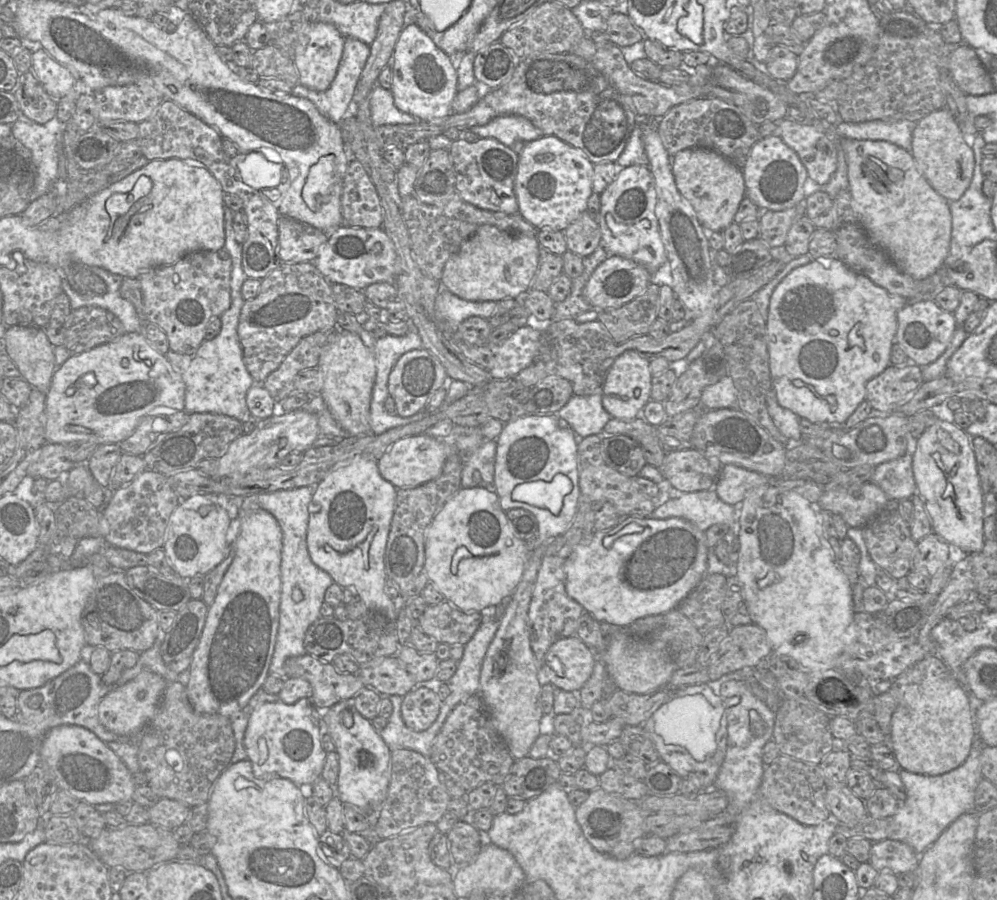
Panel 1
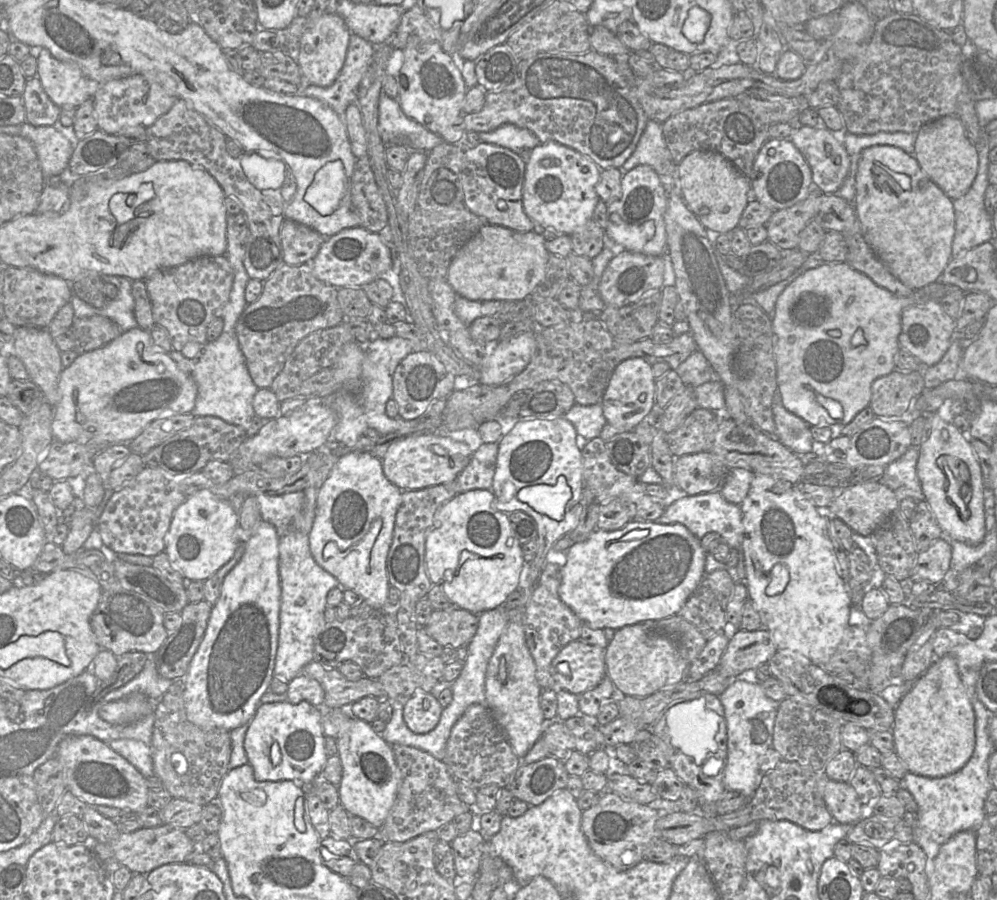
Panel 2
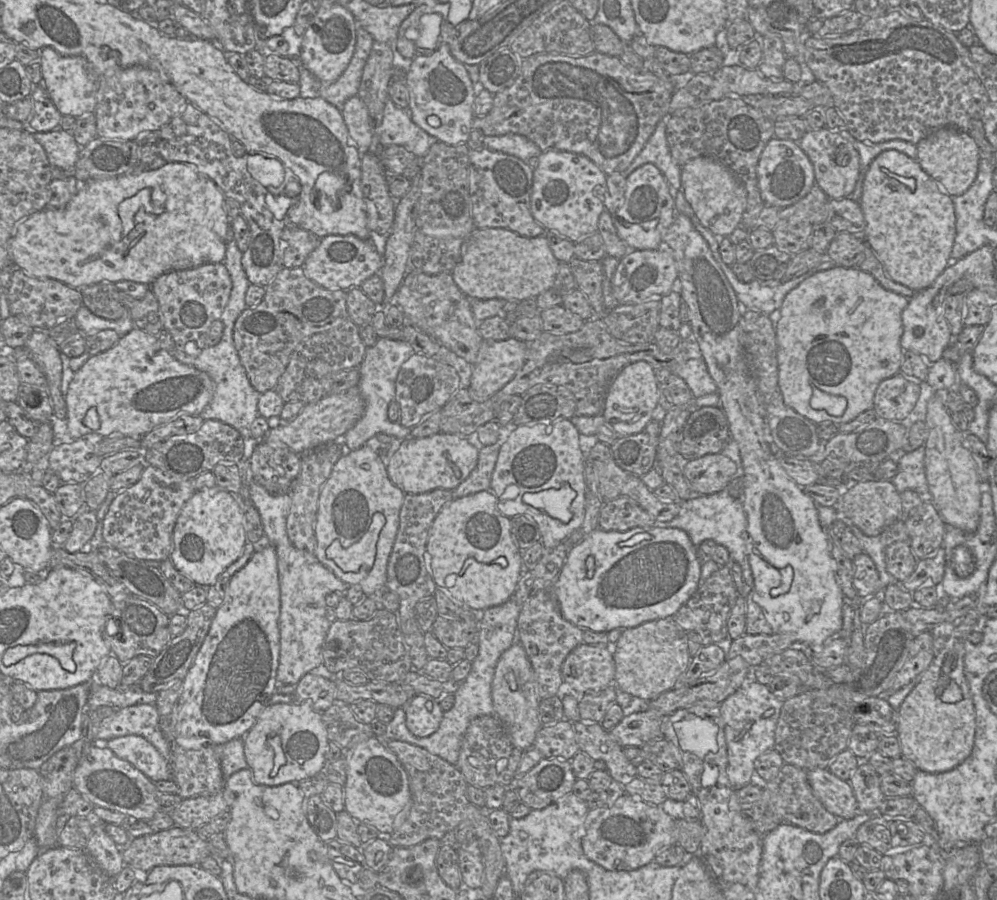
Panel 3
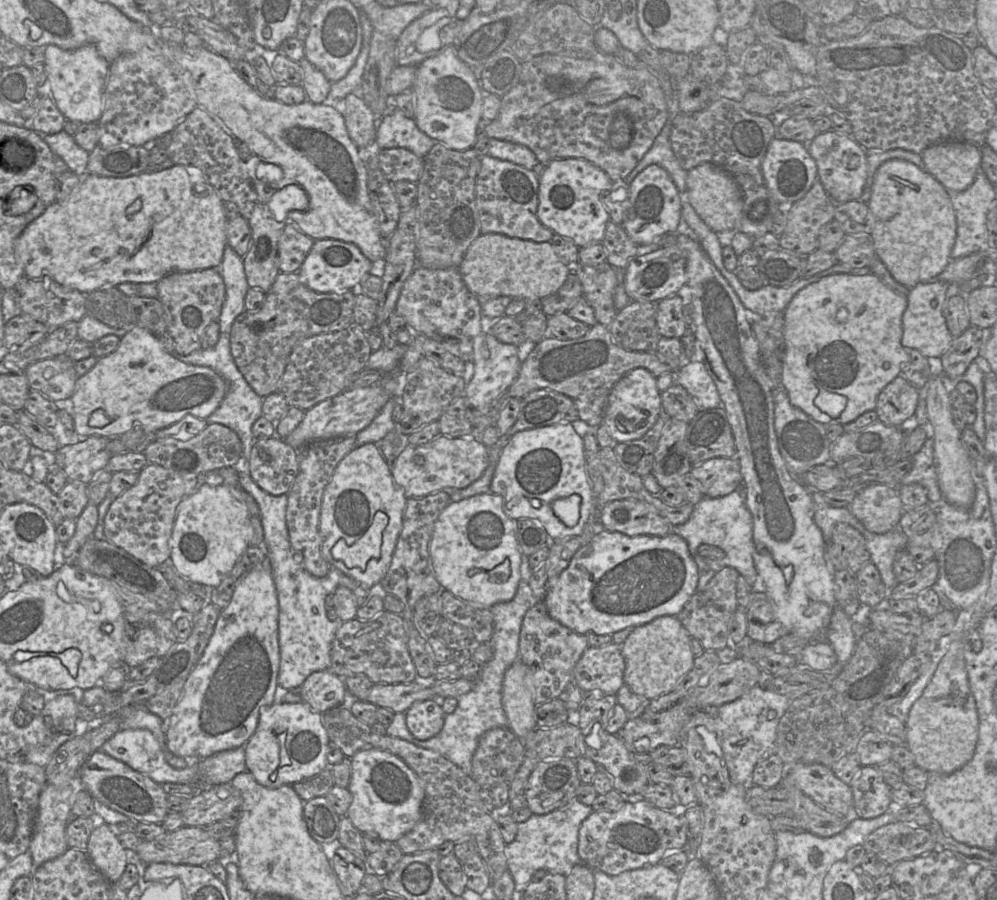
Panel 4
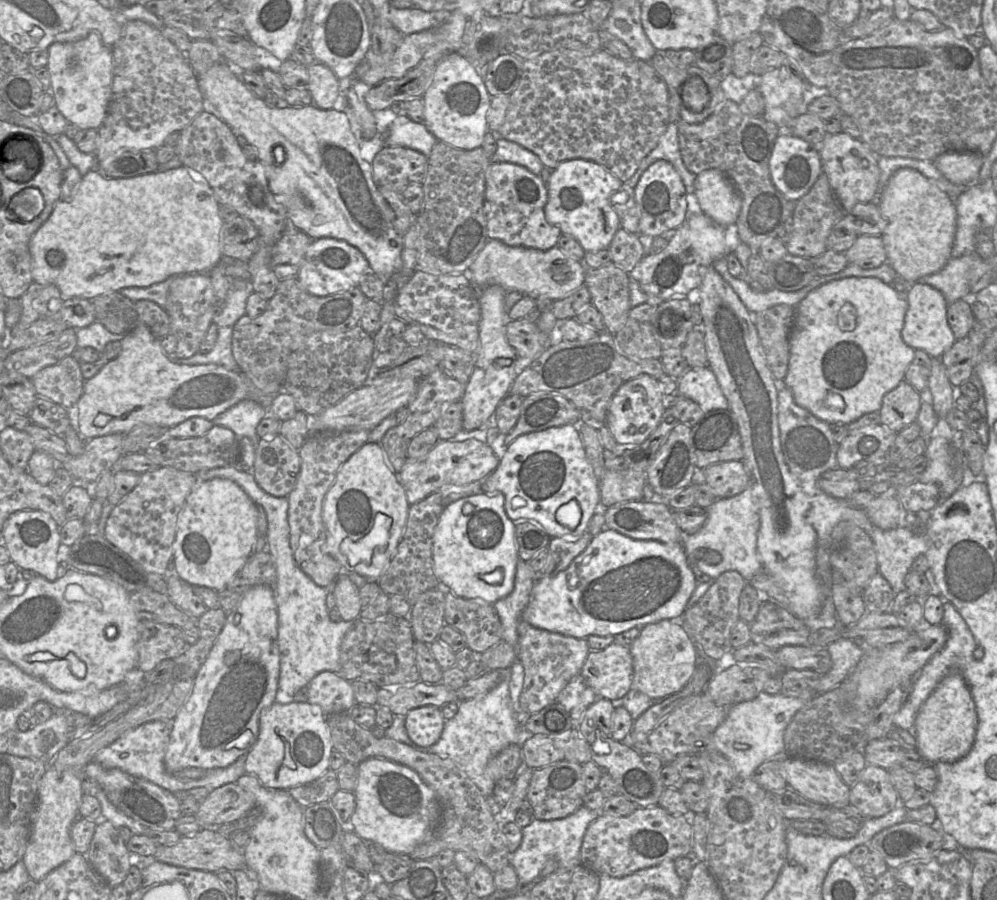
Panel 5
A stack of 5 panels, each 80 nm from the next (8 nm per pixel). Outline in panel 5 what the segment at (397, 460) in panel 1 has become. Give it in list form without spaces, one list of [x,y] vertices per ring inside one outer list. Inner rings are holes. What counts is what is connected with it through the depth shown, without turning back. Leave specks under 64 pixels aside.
[[[475,438],[462,441],[438,440],[436,445],[421,459],[407,458],[398,478],[402,484],[408,503],[415,504],[444,485],[466,485],[472,482],[482,482],[498,466],[500,460],[486,443]]]

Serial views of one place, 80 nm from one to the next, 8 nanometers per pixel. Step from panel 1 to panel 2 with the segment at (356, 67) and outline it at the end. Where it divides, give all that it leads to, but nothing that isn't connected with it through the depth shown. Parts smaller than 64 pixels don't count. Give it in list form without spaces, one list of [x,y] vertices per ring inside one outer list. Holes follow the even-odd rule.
[[[351,34],[343,66],[335,81],[327,87],[308,85],[302,90],[299,90],[298,94],[312,97],[325,103],[340,117],[340,120],[345,125],[345,110],[348,105],[356,102],[358,85],[364,72],[367,70],[371,62],[373,53],[374,46],[371,43],[358,35]]]

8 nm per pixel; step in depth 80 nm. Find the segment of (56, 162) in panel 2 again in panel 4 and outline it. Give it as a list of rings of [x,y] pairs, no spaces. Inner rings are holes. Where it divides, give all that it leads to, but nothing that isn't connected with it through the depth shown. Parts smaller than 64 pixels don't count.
[[[61,130],[58,133],[47,134],[43,140],[50,147],[54,156],[57,155],[64,160],[68,170],[79,176],[88,174],[87,163],[89,152],[78,146],[74,141],[74,137]]]

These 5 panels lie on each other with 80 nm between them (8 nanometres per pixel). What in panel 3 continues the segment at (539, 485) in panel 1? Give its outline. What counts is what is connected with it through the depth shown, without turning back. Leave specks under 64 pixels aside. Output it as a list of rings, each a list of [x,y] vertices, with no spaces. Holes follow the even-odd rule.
[[[564,484],[559,489],[525,493],[522,500],[525,504],[543,510],[552,518],[566,524],[570,522],[573,517],[570,506],[575,496],[576,492],[569,484]]]

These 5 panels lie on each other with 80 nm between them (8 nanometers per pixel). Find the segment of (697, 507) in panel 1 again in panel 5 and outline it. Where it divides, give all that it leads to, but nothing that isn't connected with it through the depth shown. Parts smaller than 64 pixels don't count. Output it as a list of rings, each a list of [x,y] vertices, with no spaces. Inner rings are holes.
[[[751,488],[729,498],[716,499],[707,509],[707,519],[703,526],[694,534],[681,534],[689,564],[695,564],[711,579],[717,579],[722,573],[730,570],[739,572],[747,581],[763,570],[757,549],[757,537],[760,527],[758,508],[753,501]],[[700,549],[712,549],[720,553],[722,559],[718,564],[709,564],[703,558],[697,561],[693,553]]]

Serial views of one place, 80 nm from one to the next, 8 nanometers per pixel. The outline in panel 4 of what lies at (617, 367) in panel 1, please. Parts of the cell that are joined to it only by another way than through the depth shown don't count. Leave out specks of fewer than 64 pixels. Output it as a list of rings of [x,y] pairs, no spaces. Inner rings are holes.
[[[644,368],[631,370],[613,386],[604,411],[603,425],[618,443],[642,438],[662,411],[660,394],[657,378],[648,370]]]

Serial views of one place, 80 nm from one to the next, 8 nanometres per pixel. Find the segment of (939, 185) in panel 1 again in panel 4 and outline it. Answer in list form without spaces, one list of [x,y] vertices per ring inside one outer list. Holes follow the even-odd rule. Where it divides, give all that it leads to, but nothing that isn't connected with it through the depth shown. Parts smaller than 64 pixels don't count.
[[[947,141],[933,144],[920,154],[924,170],[947,191],[969,188],[981,167],[981,148],[969,142]]]

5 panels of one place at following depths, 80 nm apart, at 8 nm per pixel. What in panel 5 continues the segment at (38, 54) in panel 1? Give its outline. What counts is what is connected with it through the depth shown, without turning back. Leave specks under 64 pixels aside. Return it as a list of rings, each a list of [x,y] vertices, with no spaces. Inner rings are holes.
[[[91,32],[77,42],[52,43],[48,53],[50,92],[56,107],[68,122],[72,122],[79,129],[98,129],[111,96],[112,48],[103,44],[97,32]]]

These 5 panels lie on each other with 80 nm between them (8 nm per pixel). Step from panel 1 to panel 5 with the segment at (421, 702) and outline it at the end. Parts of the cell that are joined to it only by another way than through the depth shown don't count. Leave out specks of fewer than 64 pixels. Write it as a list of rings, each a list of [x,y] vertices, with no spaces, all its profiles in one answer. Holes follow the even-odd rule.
[[[425,705],[410,710],[405,716],[405,728],[417,747],[430,747],[441,737],[446,720],[441,708]]]

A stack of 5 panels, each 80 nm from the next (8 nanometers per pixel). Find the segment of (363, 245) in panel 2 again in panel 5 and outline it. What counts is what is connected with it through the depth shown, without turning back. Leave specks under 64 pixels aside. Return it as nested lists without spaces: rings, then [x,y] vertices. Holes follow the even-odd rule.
[[[320,238],[313,239],[308,246],[297,273],[297,281],[307,293],[325,297],[359,286],[369,271],[368,261],[356,247],[342,240]]]

